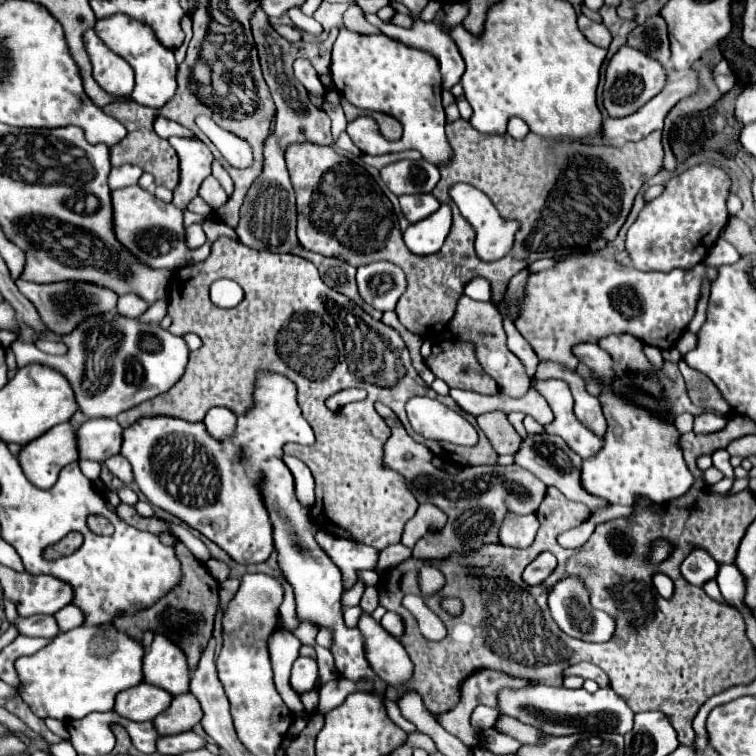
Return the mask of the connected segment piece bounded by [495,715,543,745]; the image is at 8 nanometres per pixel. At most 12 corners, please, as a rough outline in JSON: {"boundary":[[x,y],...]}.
{"boundary":[[507,717],[497,719],[495,729],[525,745],[539,745],[541,729]]}

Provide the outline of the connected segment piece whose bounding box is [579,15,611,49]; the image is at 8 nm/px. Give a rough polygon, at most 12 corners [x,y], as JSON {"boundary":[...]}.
{"boundary":[[579,15],[579,29],[591,43],[609,47],[611,33],[603,23]]}

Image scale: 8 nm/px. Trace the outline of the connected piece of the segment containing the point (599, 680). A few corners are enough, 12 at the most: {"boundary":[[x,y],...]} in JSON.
{"boundary":[[588,662],[569,666],[563,676],[593,679],[600,688],[609,686],[606,673]]}

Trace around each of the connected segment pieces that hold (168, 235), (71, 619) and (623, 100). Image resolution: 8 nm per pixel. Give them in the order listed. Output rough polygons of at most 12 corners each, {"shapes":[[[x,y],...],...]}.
{"shapes":[[[117,189],[117,239],[153,269],[207,259],[185,243],[183,209]],[[67,605],[55,617],[61,631],[85,623],[85,613],[77,605]],[[623,45],[609,61],[603,105],[627,117],[665,87],[665,69]]]}

